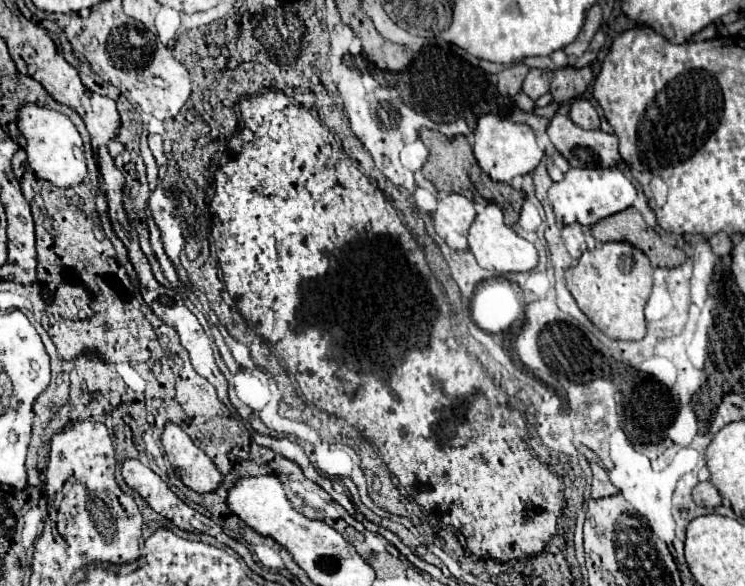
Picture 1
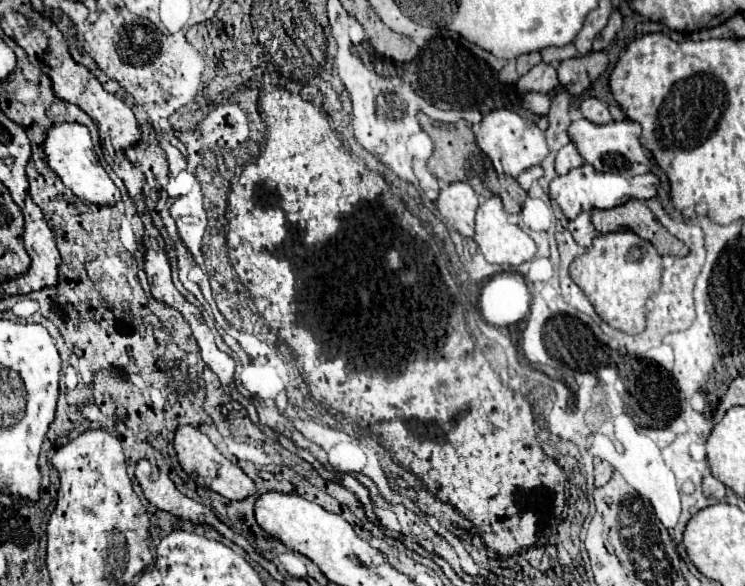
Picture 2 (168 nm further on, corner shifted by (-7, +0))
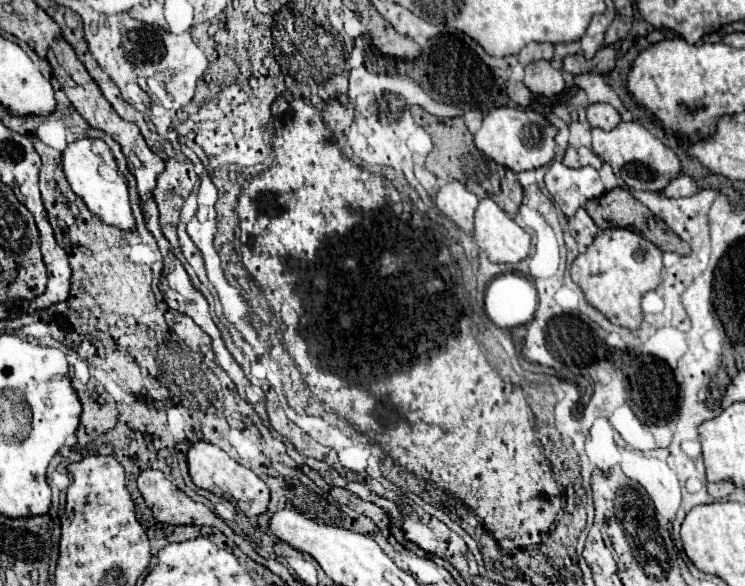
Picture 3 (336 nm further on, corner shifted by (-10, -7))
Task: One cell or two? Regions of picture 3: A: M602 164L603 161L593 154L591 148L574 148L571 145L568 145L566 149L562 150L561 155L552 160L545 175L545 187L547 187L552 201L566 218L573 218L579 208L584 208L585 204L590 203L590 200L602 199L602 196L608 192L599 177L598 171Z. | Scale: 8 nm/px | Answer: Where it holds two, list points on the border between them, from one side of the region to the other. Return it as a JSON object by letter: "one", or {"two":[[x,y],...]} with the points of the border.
{"A":{"two":[[561,155],[561,162],[568,167],[591,166],[598,170]]}}

